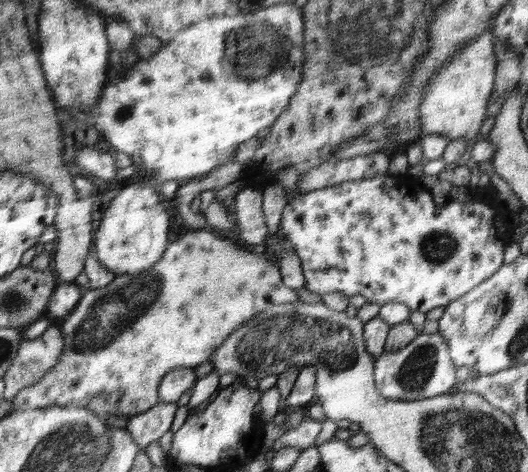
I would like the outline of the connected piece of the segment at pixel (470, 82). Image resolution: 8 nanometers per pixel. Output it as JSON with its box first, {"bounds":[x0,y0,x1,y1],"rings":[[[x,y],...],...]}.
{"bounds":[419,31,497,140],"rings":[[[485,31],[477,38],[429,79],[419,107],[422,124],[420,140],[431,134],[444,134],[449,140],[475,139],[483,123],[490,120],[492,110],[489,109],[489,101],[495,89],[497,73],[495,40],[491,31]]]}

